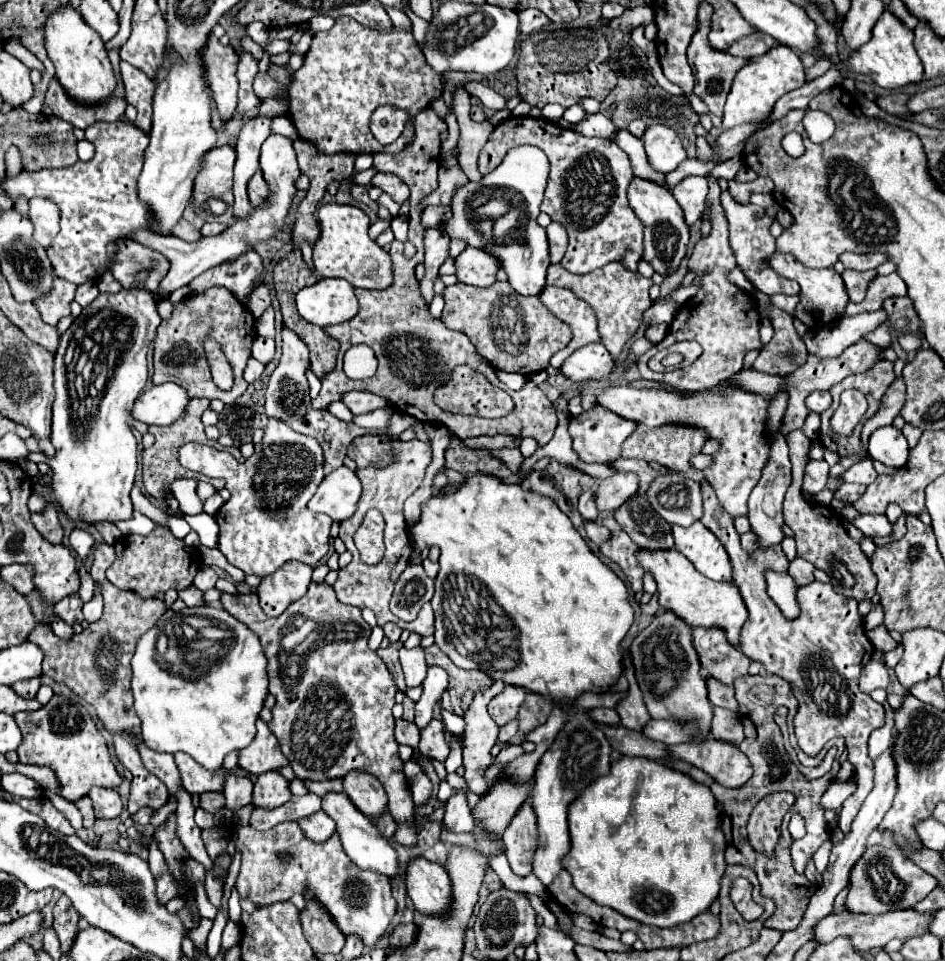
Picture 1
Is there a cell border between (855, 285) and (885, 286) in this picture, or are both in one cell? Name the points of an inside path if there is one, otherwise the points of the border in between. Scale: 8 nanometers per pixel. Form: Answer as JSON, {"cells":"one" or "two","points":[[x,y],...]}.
{"cells":"two","points":[[850,300],[856,304],[861,303],[861,301],[863,301],[863,299],[865,298],[866,288],[868,287],[870,280],[873,280],[877,276]]}

